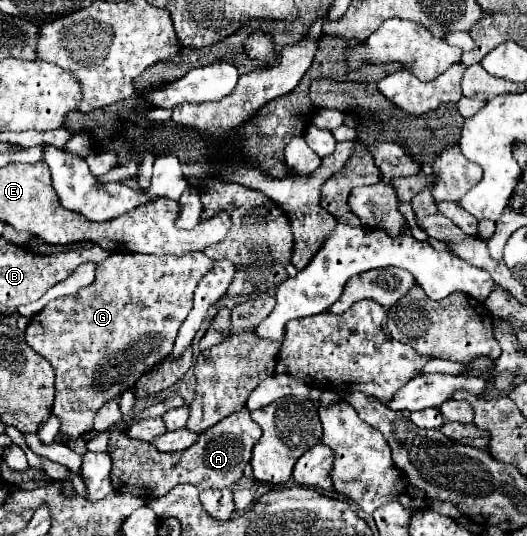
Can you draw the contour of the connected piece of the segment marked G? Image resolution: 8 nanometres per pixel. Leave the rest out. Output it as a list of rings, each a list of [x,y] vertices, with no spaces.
[[[112,253],[108,259],[96,265],[96,281],[92,285],[80,289],[76,295],[54,299],[30,319],[26,343],[38,355],[44,355],[56,373],[56,399],[52,405],[52,415],[60,421],[58,435],[62,435],[66,441],[74,441],[88,433],[92,429],[94,415],[104,403],[134,387],[148,369],[172,353],[176,333],[192,309],[192,291],[204,273],[212,269],[212,263],[214,261],[204,253],[182,257]]]

